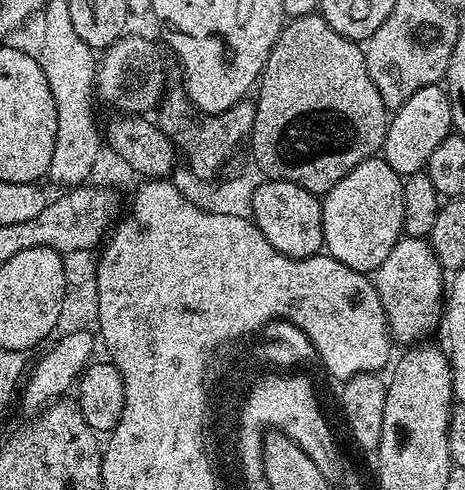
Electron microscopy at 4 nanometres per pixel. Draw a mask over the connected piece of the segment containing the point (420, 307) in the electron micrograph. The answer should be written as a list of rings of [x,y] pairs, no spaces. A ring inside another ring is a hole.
[[[404,235],[389,250],[389,258],[373,273],[373,283],[387,313],[387,326],[403,346],[423,342],[445,316],[445,269],[439,265],[435,252],[426,239]],[[444,276],[444,280],[443,280]]]

